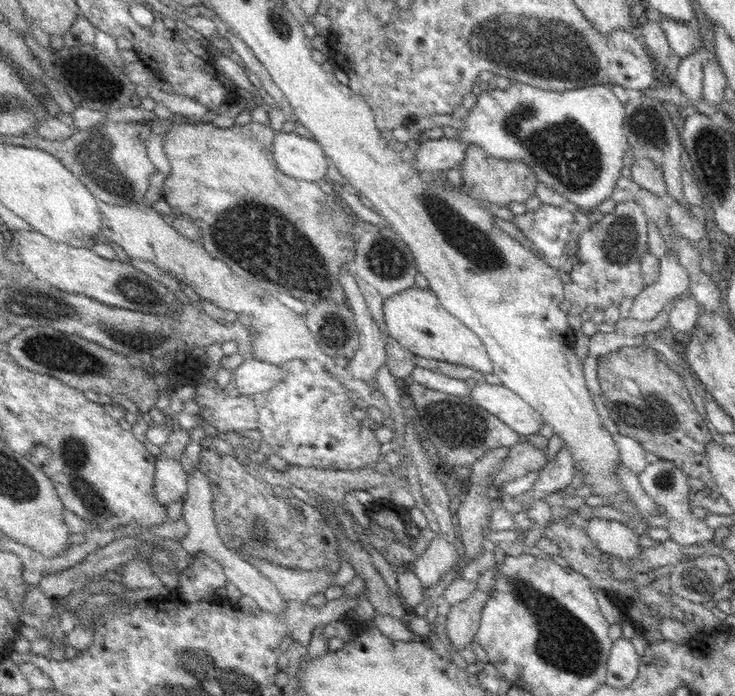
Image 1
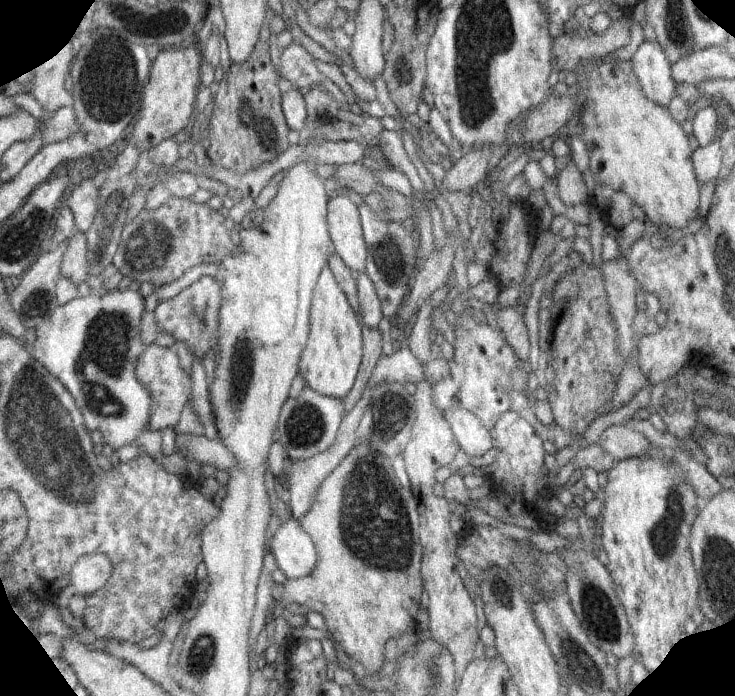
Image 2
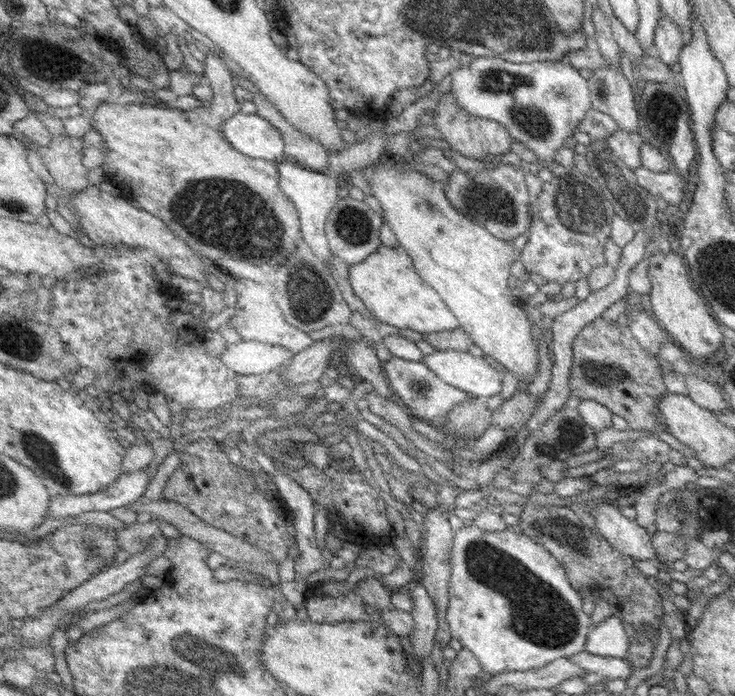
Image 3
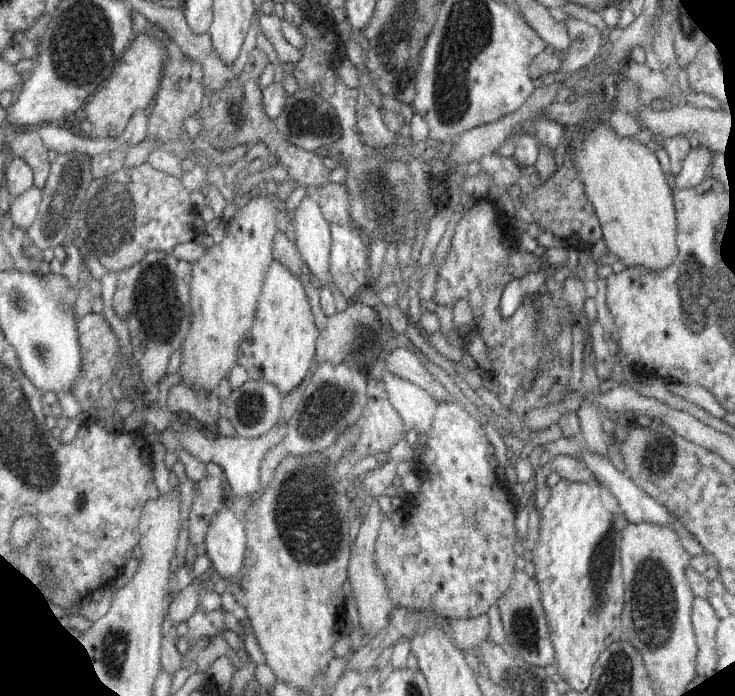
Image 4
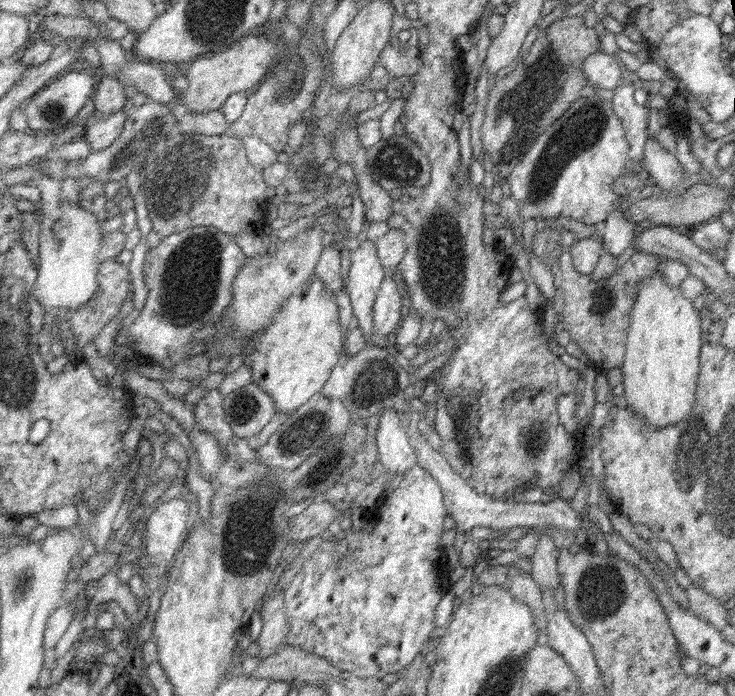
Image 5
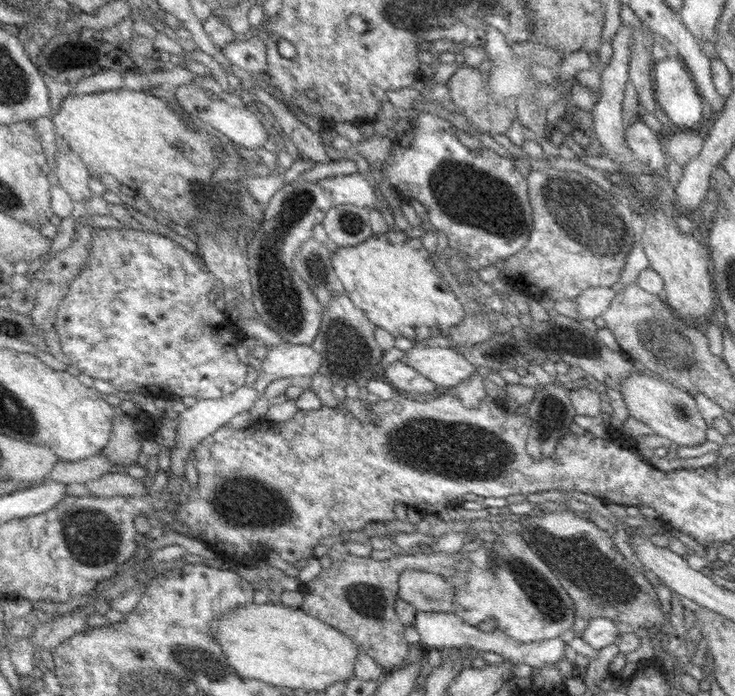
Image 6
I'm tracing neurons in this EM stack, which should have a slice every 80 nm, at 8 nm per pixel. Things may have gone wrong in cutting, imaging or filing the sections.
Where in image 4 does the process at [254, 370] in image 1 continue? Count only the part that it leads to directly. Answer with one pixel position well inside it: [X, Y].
[415, 405]

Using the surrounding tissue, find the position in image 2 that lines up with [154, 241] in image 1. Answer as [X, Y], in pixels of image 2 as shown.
[448, 600]

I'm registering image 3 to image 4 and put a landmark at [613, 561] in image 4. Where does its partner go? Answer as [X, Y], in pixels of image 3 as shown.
[25, 458]

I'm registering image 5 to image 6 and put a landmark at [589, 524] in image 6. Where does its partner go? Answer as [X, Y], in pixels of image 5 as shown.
[493, 102]

